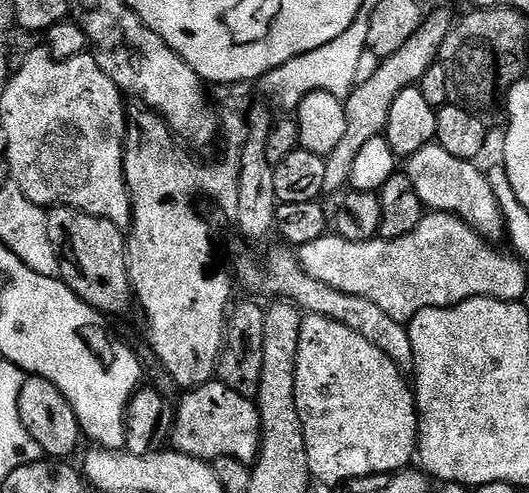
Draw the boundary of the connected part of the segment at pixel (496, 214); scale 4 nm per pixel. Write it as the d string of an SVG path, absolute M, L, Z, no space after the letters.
M428 144L406 159L405 173L415 197L428 211L452 215L480 239L488 240L504 233L503 208L500 199L495 199L486 176L475 165L474 161L466 162L449 156L449 152L445 152L438 144Z

